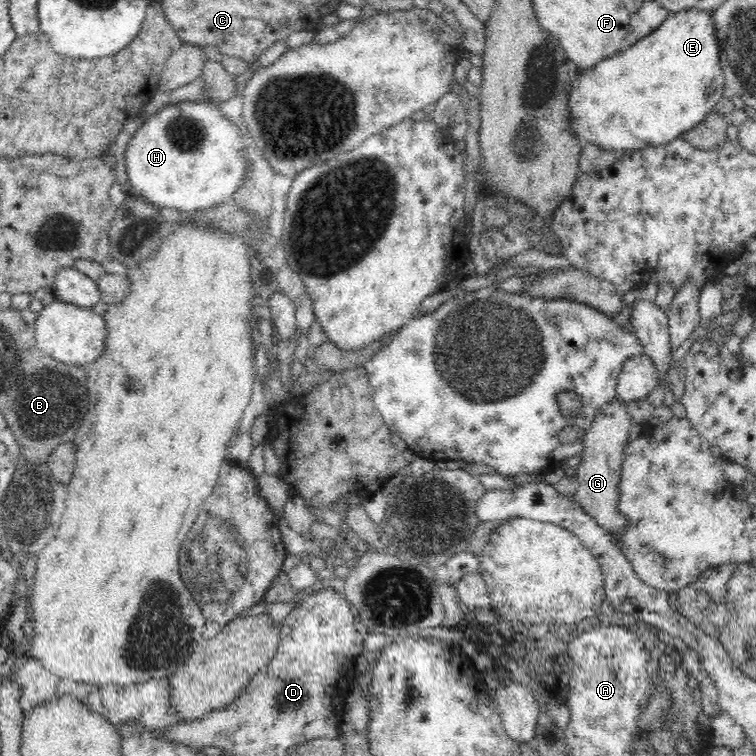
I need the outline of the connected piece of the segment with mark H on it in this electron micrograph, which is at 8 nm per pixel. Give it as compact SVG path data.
M202 99L168 104L156 110L156 114L146 118L146 122L134 134L129 135L123 157L128 182L132 185L131 195L155 206L183 210L186 213L233 200L248 172L242 148L248 148L249 143L249 132L239 130L217 105L206 103Z

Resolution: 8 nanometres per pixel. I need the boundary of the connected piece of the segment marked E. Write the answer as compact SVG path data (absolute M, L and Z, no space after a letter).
M708 10L672 13L650 34L569 79L570 131L582 145L634 151L666 145L700 124L727 94Z

